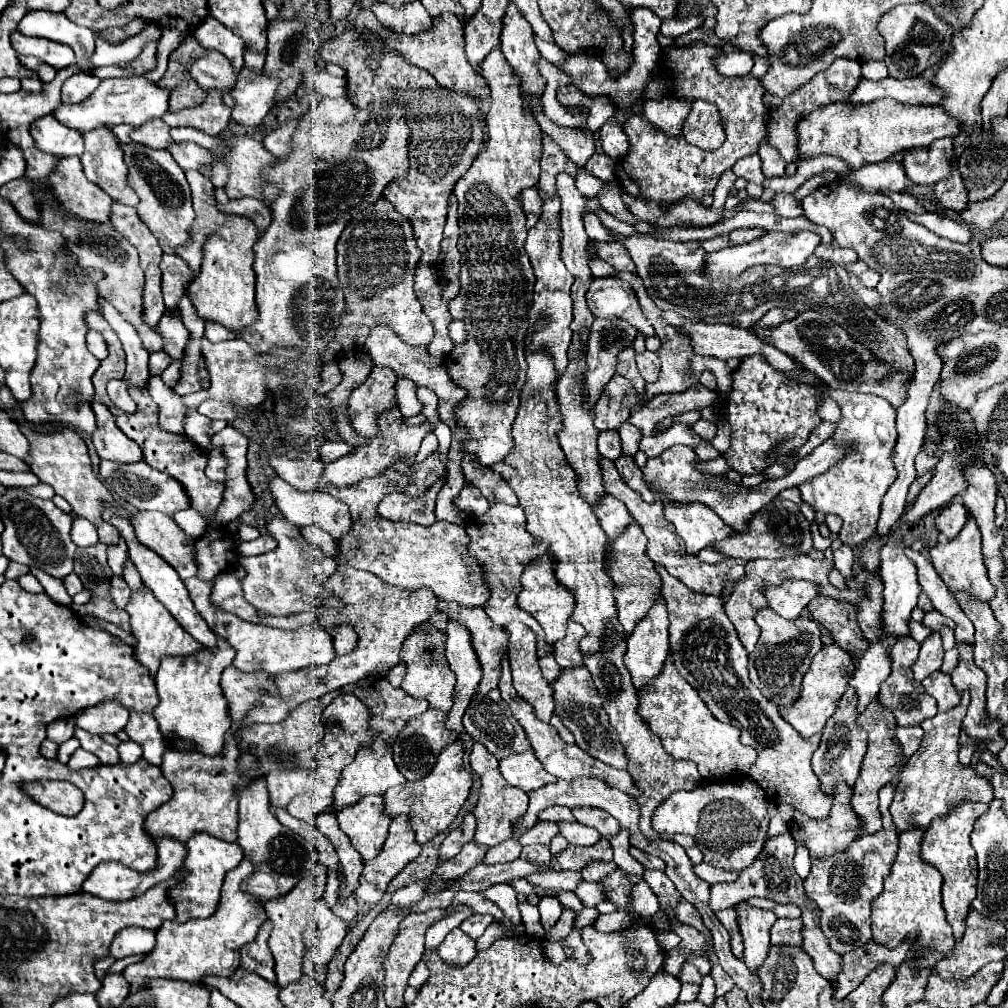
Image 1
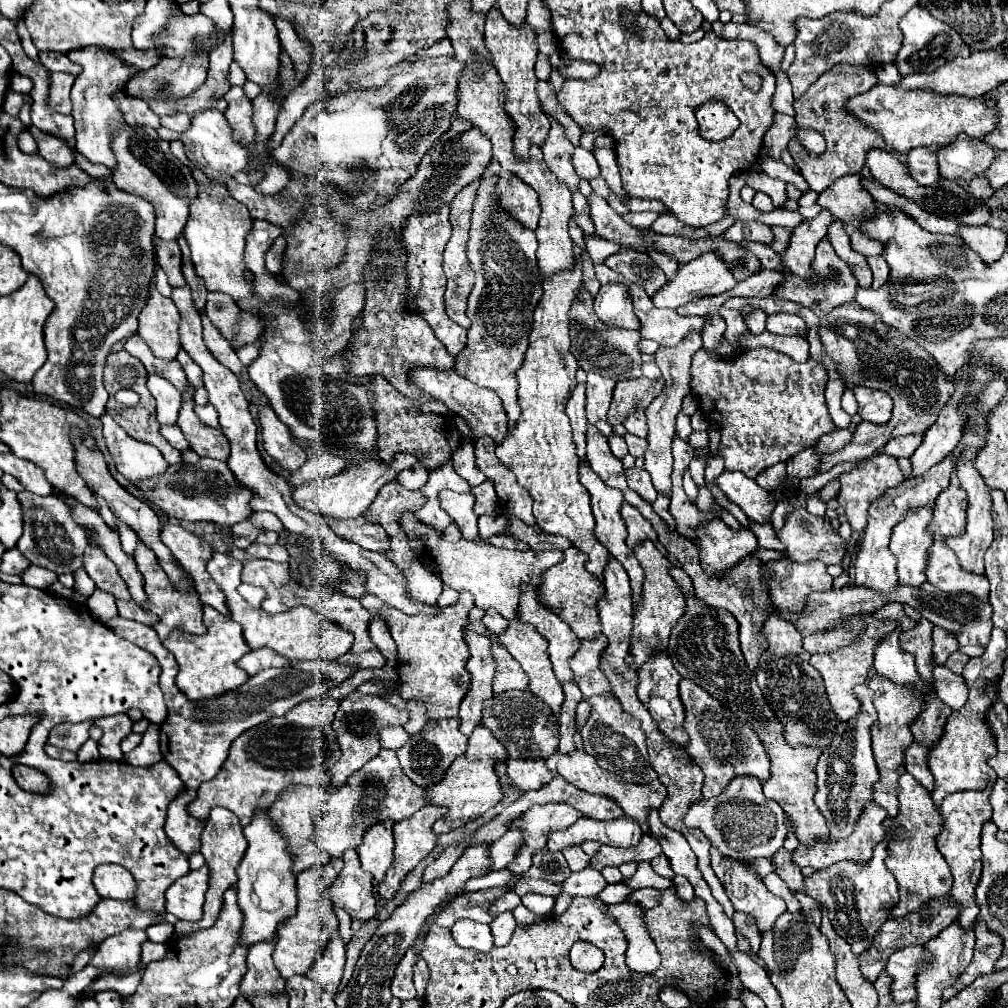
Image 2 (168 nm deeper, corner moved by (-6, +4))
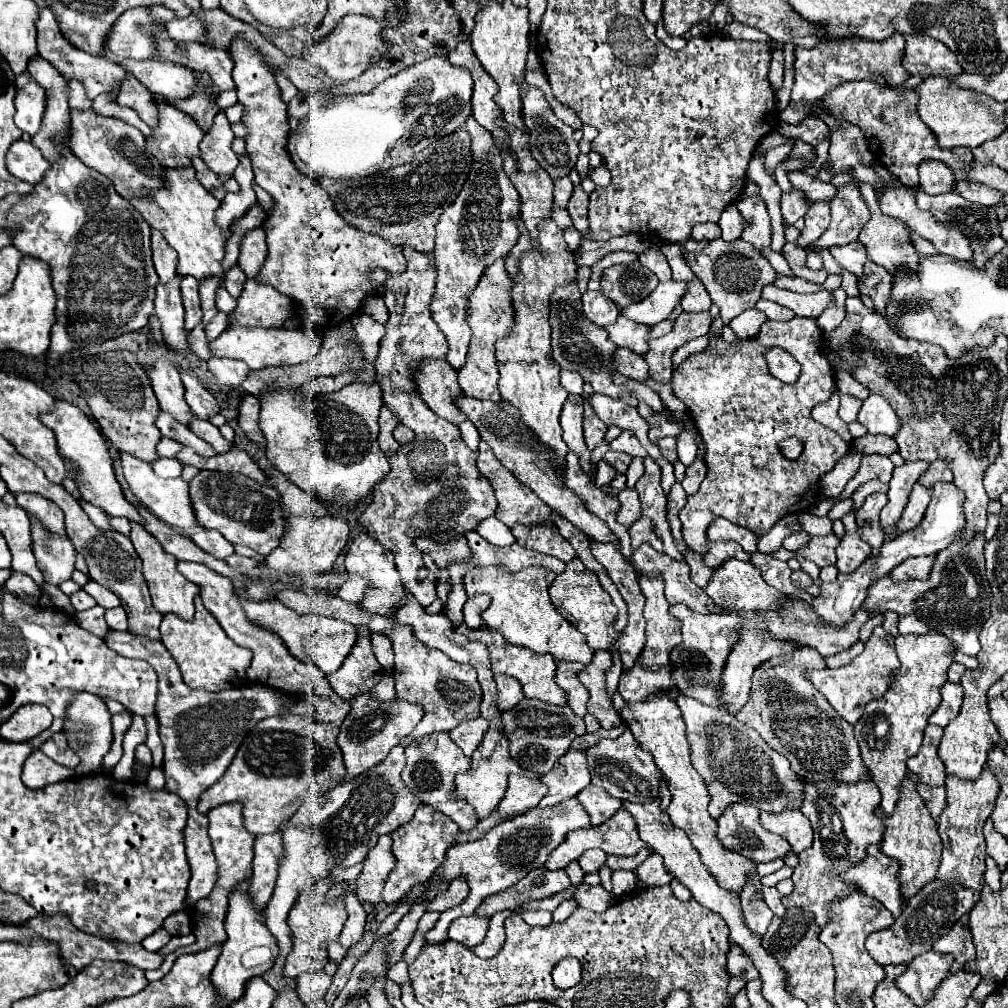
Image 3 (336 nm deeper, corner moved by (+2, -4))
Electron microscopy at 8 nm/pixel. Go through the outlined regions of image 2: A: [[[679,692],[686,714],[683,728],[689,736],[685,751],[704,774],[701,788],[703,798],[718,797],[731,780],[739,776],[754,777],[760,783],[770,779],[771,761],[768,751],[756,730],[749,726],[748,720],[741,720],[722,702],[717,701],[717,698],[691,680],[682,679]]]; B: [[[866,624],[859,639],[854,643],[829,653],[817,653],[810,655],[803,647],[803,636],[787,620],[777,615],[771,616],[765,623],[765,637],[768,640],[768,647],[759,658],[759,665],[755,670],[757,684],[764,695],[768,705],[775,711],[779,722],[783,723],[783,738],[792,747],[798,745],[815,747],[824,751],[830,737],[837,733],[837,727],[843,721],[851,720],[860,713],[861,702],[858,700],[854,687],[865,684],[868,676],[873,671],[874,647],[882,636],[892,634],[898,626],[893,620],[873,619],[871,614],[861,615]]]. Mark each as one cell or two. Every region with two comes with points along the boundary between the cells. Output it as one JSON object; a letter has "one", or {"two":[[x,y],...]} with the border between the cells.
{"A":"one","B":{"two":[[811,655],[809,663],[819,673],[823,681],[828,704],[842,721]]}}

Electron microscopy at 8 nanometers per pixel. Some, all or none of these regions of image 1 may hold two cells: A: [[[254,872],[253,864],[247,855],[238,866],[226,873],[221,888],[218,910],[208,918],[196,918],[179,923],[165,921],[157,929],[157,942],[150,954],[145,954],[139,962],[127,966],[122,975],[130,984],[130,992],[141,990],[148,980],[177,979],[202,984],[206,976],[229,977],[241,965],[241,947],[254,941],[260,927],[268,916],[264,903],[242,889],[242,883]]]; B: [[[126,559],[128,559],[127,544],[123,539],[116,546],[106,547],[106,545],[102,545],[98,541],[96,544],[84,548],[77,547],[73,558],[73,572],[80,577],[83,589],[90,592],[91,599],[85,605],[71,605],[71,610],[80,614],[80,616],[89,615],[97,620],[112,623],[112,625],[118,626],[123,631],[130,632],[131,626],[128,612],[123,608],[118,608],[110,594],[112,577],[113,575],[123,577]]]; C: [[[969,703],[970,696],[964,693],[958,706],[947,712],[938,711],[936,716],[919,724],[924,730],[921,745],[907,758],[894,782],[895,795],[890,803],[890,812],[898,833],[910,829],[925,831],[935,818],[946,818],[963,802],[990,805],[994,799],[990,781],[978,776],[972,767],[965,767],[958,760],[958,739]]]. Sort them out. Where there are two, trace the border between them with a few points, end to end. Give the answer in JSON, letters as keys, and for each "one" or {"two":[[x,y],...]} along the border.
{"A":"one","B":{"two":[[108,547],[106,559],[113,574]]},"C":"one"}

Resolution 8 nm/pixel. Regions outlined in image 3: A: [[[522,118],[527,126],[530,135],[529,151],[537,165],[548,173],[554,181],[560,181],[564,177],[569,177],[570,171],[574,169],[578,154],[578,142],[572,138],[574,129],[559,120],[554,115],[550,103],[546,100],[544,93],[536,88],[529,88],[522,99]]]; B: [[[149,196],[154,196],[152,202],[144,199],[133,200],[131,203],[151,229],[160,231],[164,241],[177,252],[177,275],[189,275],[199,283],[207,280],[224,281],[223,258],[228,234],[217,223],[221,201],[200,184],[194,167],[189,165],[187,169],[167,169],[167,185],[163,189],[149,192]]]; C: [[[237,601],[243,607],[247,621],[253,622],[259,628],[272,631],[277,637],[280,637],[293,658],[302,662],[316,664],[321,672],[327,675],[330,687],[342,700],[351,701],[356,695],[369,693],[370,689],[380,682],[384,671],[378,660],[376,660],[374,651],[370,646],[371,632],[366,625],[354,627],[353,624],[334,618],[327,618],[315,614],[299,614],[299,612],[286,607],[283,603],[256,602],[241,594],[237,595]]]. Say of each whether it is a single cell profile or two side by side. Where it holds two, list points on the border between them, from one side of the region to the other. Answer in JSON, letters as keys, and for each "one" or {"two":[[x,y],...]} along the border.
{"A":"one","B":"one","C":{"two":[[357,627],[355,641],[351,650],[334,671],[326,674]]}}

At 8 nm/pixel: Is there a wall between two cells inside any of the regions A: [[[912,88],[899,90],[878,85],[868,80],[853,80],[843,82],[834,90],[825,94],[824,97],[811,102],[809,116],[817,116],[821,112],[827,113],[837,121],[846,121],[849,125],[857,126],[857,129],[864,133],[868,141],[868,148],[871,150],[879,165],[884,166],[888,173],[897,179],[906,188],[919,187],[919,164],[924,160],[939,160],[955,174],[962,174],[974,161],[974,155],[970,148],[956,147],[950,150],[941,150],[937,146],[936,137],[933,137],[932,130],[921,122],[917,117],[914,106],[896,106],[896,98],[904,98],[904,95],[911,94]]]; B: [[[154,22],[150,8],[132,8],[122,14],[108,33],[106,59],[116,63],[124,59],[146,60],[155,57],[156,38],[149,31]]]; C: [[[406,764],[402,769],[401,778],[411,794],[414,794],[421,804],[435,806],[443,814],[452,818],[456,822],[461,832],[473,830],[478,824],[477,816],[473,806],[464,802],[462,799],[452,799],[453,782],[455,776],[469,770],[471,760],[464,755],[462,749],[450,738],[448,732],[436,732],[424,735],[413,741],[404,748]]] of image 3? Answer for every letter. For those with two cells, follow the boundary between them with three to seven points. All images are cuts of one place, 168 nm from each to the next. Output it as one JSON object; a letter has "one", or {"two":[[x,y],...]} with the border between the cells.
{"A":"one","B":"one","C":"one"}

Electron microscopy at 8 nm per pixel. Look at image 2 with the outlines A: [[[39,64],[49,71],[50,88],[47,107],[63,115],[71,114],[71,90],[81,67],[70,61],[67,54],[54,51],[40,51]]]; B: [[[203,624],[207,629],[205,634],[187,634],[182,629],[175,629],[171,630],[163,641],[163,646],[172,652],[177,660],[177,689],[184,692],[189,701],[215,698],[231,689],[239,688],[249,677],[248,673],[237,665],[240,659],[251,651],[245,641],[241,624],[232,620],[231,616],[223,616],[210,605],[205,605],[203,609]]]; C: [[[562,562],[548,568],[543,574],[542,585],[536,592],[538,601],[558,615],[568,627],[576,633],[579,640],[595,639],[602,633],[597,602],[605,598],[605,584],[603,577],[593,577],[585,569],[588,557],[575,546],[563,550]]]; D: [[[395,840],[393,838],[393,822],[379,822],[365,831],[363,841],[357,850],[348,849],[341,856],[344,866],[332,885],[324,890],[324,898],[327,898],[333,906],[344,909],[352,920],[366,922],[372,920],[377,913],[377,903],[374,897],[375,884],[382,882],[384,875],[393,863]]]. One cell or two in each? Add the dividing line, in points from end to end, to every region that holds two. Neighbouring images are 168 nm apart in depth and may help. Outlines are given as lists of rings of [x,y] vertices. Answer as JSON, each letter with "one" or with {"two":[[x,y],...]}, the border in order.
{"A":{"two":[[49,71],[64,71],[75,78]]},"B":"one","C":"one","D":{"two":[[357,850],[359,863],[372,876],[374,885]]}}

